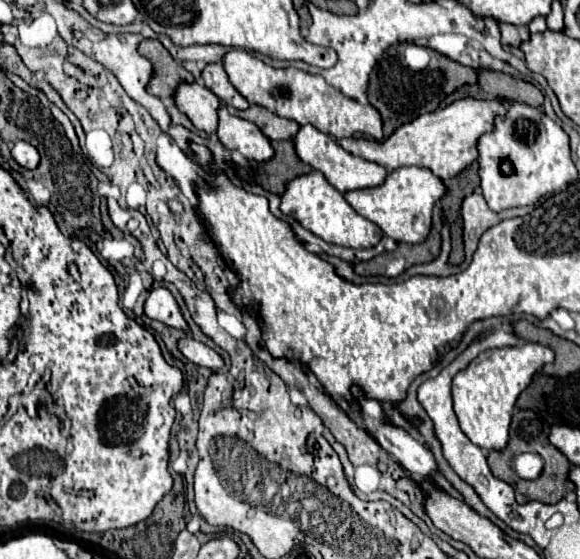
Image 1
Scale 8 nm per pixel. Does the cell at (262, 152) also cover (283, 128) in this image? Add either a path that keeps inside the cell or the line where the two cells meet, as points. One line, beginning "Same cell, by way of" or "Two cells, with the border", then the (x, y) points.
Two cells, with the border (231, 110), (232, 114), (237, 115), (237, 117), (255, 123), (263, 132), (263, 135), (273, 141)

